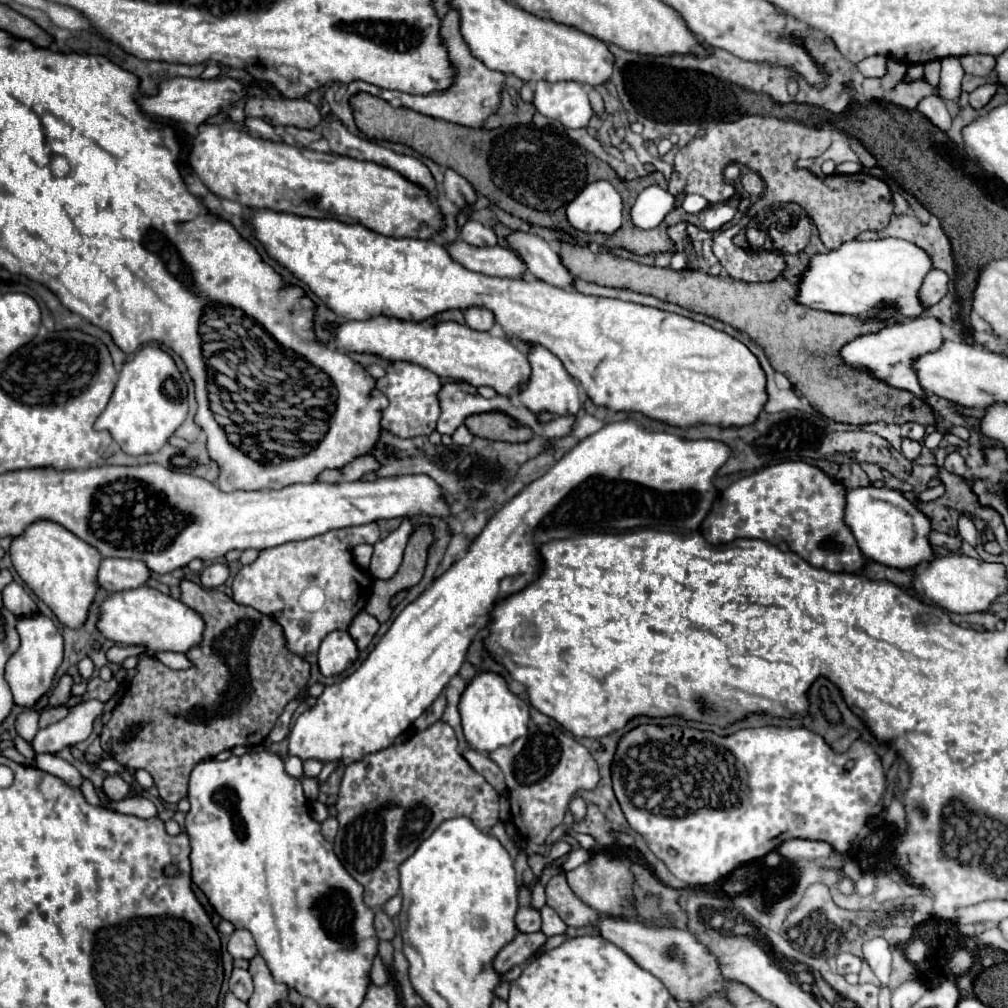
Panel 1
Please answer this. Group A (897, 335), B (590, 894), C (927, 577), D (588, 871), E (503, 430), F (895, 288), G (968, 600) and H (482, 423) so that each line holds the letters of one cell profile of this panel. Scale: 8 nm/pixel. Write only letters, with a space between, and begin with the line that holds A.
A
B D
C G
E H
F

